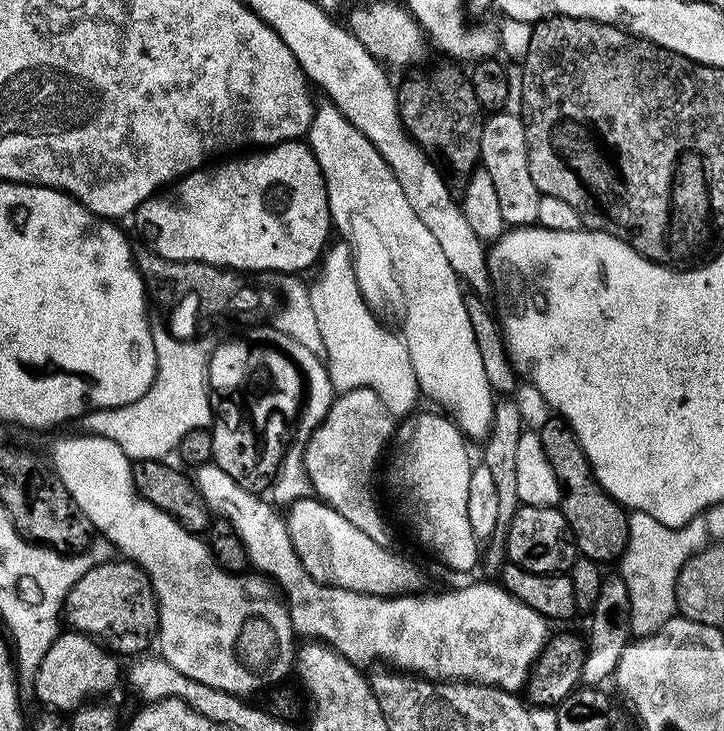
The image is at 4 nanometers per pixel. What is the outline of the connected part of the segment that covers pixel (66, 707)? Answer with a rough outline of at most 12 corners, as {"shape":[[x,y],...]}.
{"shape":[[61,631],[31,691],[71,714],[110,691],[117,657],[91,635]]}

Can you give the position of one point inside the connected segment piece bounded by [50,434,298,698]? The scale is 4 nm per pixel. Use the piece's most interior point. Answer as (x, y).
(234, 633)

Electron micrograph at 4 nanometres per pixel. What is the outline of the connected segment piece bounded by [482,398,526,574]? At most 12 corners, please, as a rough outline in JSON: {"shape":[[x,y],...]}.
{"shape":[[504,398],[490,418],[482,467],[498,489],[498,526],[482,568],[499,573],[517,508],[517,447],[526,425]]}

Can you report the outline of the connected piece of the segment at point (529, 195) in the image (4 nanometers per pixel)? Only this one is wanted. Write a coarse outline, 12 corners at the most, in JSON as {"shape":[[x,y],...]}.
{"shape":[[491,113],[481,167],[509,227],[533,225],[540,194],[530,178],[525,126]]}

